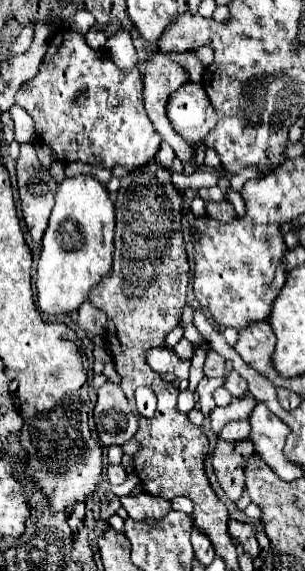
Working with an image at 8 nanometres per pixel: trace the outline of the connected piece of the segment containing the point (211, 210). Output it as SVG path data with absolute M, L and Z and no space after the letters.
M227 200L217 204L205 204L205 210L207 210L207 216L215 218L217 222L233 222L237 218L233 206Z

